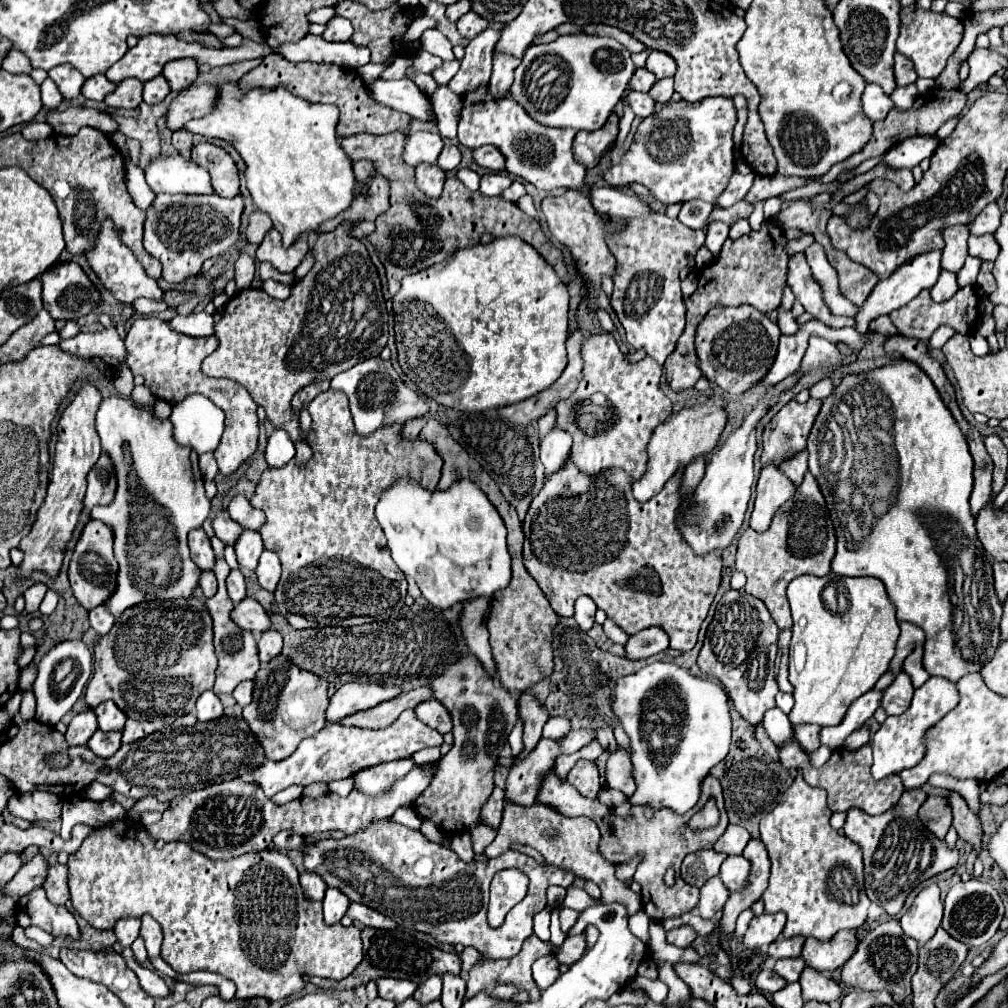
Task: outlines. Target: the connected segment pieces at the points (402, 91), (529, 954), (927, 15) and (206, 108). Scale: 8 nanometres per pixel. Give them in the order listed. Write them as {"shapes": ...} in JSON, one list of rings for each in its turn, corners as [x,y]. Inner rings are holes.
{"shapes":[[[[407,78],[375,80],[371,84],[365,84],[365,92],[373,100],[377,100],[389,108],[397,108],[401,112],[411,114],[415,120],[431,122],[431,116],[433,116],[431,100]]],[[[535,934],[523,944],[523,950],[515,958],[499,958],[493,960],[489,956],[481,956],[471,970],[467,980],[467,996],[473,996],[473,992],[481,992],[491,984],[515,984],[521,990],[529,992],[531,1000],[537,1000],[541,990],[537,988],[535,980],[531,978],[531,964],[539,956],[555,954],[555,946],[541,942]]],[[[917,4],[901,8],[901,32],[899,32],[895,46],[897,46],[897,52],[901,52],[913,60],[915,72],[919,78],[937,78],[943,72],[947,58],[959,46],[961,38],[963,38],[963,22],[961,20],[951,18],[945,12],[939,14],[939,12],[923,10]]],[[[191,84],[189,88],[181,90],[177,98],[169,104],[167,110],[167,128],[177,130],[183,128],[185,122],[193,118],[201,118],[213,110],[217,100],[217,88],[211,84]]]]}

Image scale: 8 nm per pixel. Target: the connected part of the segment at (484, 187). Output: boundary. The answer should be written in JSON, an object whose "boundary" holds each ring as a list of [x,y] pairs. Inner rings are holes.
{"boundary":[[[489,174],[489,176],[483,176],[481,178],[481,192],[487,194],[487,196],[501,196],[501,192],[505,188],[511,186],[511,178],[505,176],[505,174]]]}

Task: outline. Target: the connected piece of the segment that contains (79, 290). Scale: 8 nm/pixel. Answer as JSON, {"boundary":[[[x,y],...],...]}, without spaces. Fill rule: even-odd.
{"boundary":[[[59,262],[39,280],[43,284],[43,306],[53,320],[77,320],[99,304],[99,290],[75,262]]]}

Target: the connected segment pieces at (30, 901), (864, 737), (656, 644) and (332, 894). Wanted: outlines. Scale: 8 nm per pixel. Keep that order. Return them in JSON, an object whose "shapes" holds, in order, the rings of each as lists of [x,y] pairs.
{"shapes":[[[[35,888],[17,904],[21,904],[17,918],[23,926],[37,926],[53,936],[71,936],[73,940],[79,938],[81,932],[73,914],[65,906],[51,904],[43,888]]],[[[859,728],[859,730],[853,730],[853,732],[847,736],[843,748],[847,748],[847,750],[857,750],[857,748],[869,744],[869,740],[871,740],[869,730],[867,730],[867,728]]],[[[645,628],[633,636],[629,636],[625,644],[627,660],[645,660],[653,654],[663,652],[669,646],[669,638],[661,628]]],[[[327,888],[323,898],[323,912],[325,924],[337,924],[349,908],[349,898],[339,888]]]]}

